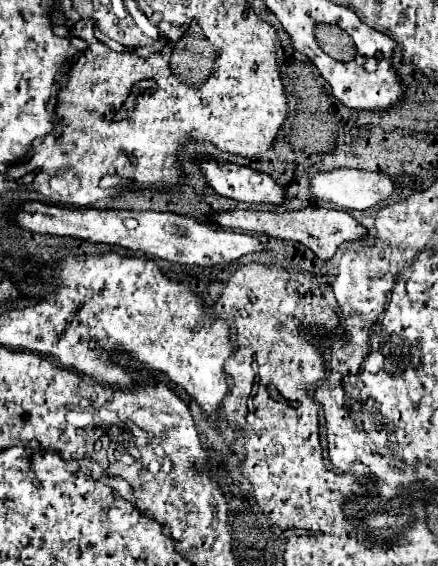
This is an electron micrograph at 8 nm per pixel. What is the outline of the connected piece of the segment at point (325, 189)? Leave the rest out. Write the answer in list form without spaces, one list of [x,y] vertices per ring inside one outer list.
[[[339,168],[331,172],[321,172],[313,176],[311,180],[311,190],[317,198],[329,200],[337,204],[339,208],[345,210],[371,210],[385,198],[389,198],[395,192],[395,182],[381,174],[381,172],[363,172],[363,170],[349,170],[349,168]]]

